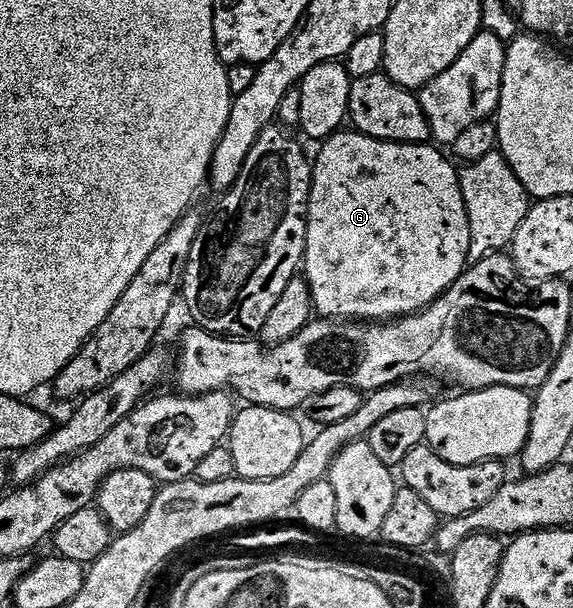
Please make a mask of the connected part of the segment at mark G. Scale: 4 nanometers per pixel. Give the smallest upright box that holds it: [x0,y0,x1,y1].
[302,129,470,321]

